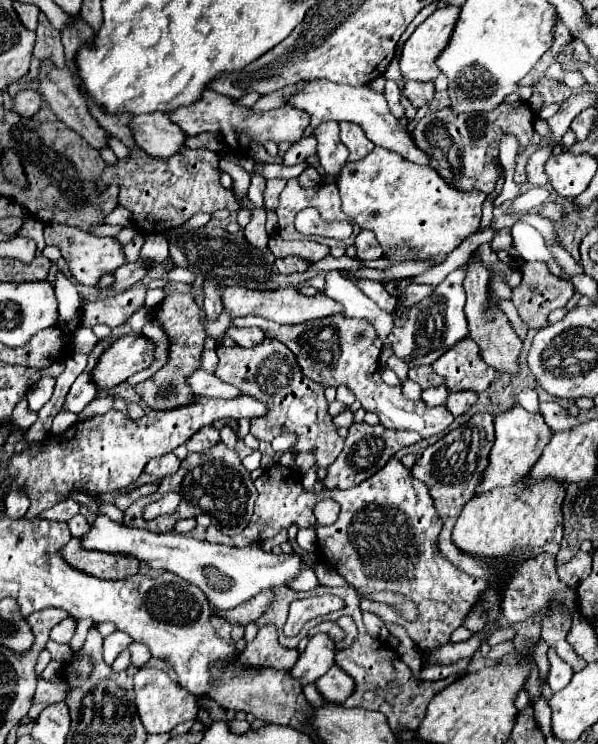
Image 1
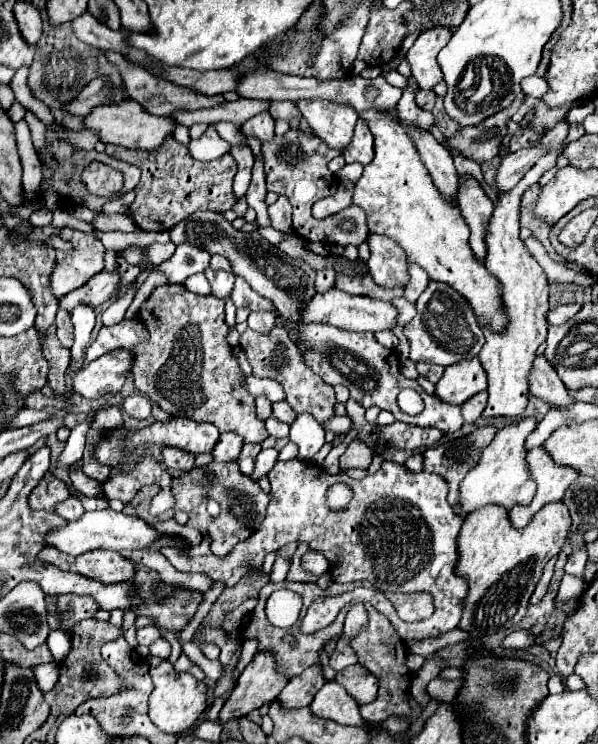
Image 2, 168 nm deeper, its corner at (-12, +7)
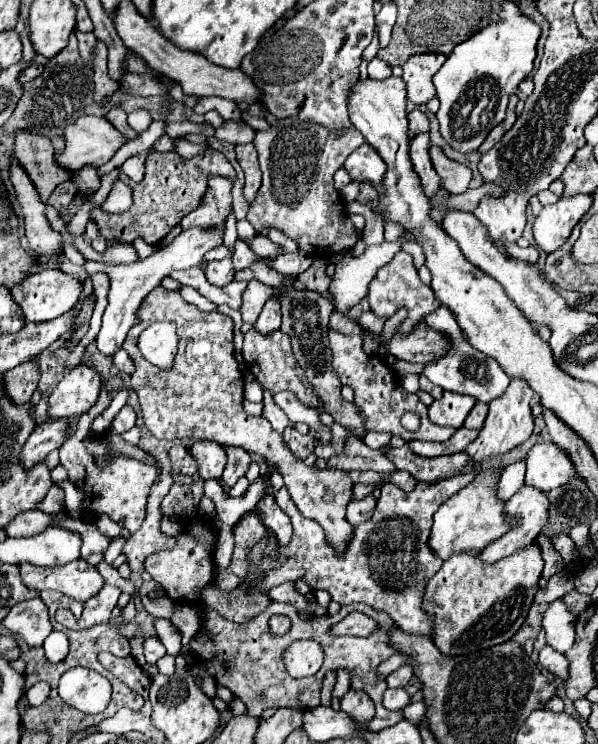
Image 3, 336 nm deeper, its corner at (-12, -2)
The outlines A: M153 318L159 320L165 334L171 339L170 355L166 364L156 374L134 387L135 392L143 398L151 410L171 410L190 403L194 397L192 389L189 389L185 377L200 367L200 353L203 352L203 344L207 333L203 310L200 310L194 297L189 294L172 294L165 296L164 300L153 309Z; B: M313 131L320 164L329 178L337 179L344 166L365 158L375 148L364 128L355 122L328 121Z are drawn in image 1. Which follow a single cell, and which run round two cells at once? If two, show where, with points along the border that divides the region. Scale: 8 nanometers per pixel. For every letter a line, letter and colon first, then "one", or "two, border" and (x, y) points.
A: one
B: two, border (339, 123), (338, 137), (349, 152), (347, 156), (348, 163)

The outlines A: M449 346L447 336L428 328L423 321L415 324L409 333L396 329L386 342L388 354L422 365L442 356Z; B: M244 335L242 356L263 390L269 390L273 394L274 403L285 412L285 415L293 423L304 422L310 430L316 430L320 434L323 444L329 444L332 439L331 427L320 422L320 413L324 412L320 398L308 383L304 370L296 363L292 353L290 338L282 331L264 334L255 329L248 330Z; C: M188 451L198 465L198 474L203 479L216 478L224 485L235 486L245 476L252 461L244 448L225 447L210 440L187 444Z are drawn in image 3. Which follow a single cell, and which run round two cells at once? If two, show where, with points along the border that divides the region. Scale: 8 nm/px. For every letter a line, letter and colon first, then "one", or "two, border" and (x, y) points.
A: one
B: two, border (273, 394), (283, 390), (290, 391), (301, 403), (307, 404), (320, 412)
C: two, border (225, 447), (226, 460), (220, 476), (221, 479)

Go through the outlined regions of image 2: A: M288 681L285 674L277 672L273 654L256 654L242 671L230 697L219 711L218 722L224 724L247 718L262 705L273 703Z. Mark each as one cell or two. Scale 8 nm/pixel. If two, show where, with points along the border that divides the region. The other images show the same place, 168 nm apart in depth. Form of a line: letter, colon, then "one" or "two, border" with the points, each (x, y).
A: one

